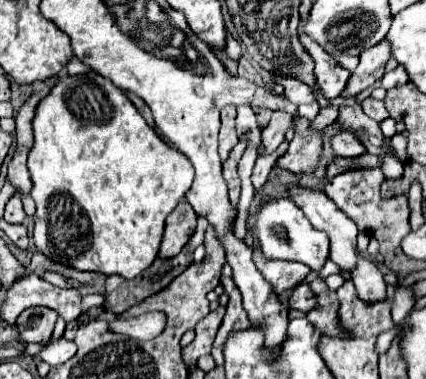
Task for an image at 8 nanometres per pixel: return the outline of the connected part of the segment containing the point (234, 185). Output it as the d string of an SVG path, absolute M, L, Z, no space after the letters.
M238 141L238 145L230 151L228 159L224 161L224 179L228 183L228 189L230 189L230 201L232 201L232 207L236 211L238 207L238 199L240 199L240 177L236 173L236 167L238 167L238 161L246 149L246 141Z

